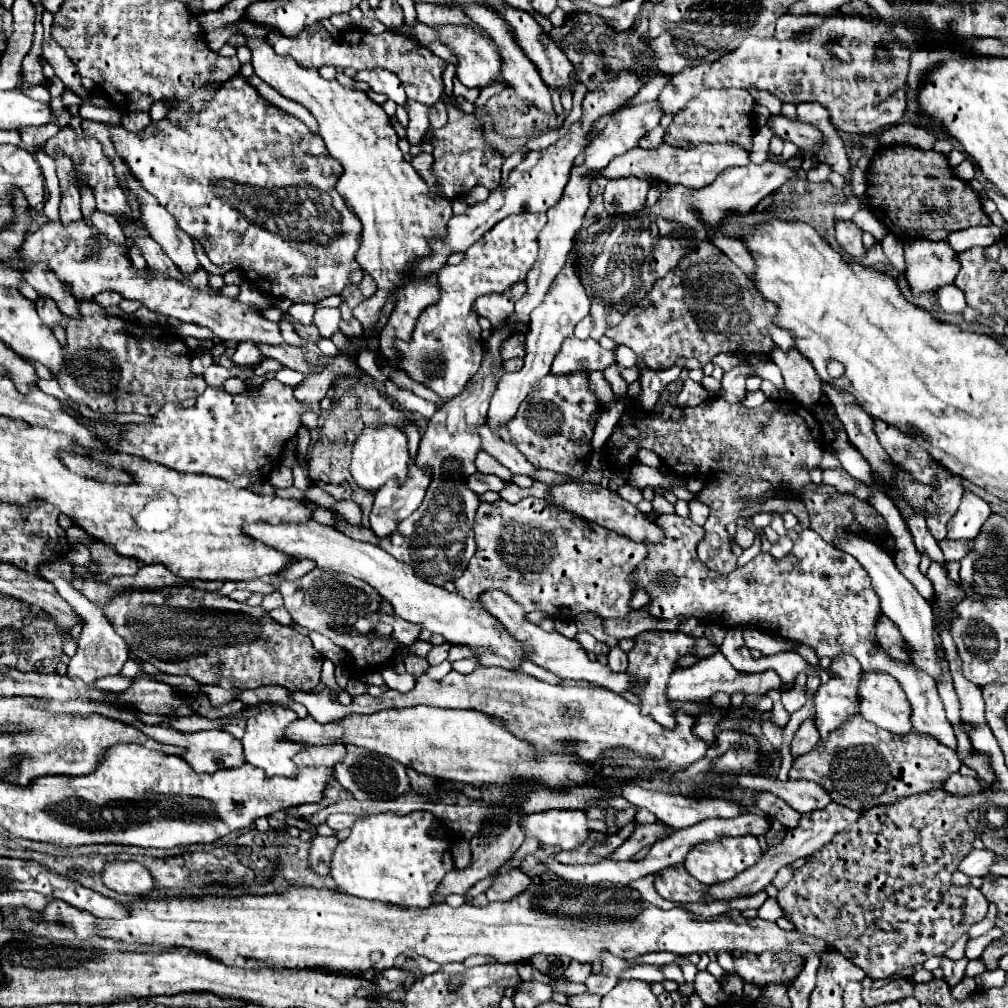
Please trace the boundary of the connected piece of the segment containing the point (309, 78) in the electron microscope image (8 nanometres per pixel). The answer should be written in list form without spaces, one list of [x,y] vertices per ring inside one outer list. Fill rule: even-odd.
[[[244,18],[236,22],[236,32],[246,38],[246,46],[252,52],[250,62],[254,74],[284,98],[294,100],[312,112],[318,122],[318,136],[324,140],[330,156],[344,168],[336,182],[336,190],[362,222],[362,244],[356,260],[378,284],[376,294],[354,308],[354,318],[362,322],[366,332],[372,332],[390,292],[396,294],[396,306],[388,324],[380,332],[380,352],[388,362],[394,362],[394,338],[408,340],[420,312],[438,298],[436,274],[422,282],[414,282],[404,270],[430,252],[430,238],[446,238],[447,224],[453,216],[451,200],[432,196],[426,182],[418,176],[412,164],[404,160],[404,154],[398,148],[398,134],[382,106],[372,102],[362,90],[342,86],[338,80],[324,80],[316,68],[306,68],[294,58],[278,56],[268,44],[268,34],[272,30],[272,26],[254,24]]]

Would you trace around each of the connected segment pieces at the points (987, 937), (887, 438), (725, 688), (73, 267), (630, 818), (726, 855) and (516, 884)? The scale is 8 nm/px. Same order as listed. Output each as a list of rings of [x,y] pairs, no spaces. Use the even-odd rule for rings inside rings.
[[[996,928],[988,930],[988,932],[986,932],[984,936],[980,936],[980,938],[970,938],[968,944],[966,944],[966,958],[968,958],[968,960],[978,958],[978,956],[984,952],[984,948],[986,948],[990,942],[994,942],[996,938],[1000,938],[1000,930],[996,930]]]
[[[872,418],[872,422],[874,422],[874,432],[876,432],[880,444],[882,444],[882,446],[886,448],[886,452],[890,454],[892,462],[898,464],[902,470],[906,470],[906,472],[912,476],[912,480],[922,482],[922,484],[928,484],[928,486],[934,488],[930,500],[932,500],[932,504],[938,508],[938,514],[928,514],[926,526],[928,526],[930,534],[932,534],[936,540],[944,538],[944,536],[948,534],[946,524],[948,524],[948,520],[956,514],[958,504],[960,504],[960,498],[962,498],[962,494],[964,494],[962,480],[960,480],[958,476],[952,476],[950,470],[946,470],[940,462],[936,462],[936,460],[930,456],[930,452],[924,450],[924,448],[914,440],[914,434],[912,434],[912,432],[898,430],[896,426],[892,426],[892,424],[884,422],[884,420],[878,420],[878,418]]]
[[[714,654],[714,656],[698,660],[696,664],[688,666],[688,668],[676,668],[670,674],[670,680],[666,686],[666,696],[670,700],[680,700],[680,702],[700,702],[700,700],[708,700],[716,692],[726,692],[726,694],[742,692],[746,696],[756,696],[756,694],[766,694],[770,690],[778,690],[778,692],[786,690],[784,682],[780,680],[780,676],[774,670],[766,670],[760,674],[742,674],[742,672],[734,670],[732,664],[724,656]]]
[[[84,218],[70,224],[64,224],[60,220],[46,222],[26,238],[22,256],[34,262],[48,262],[48,266],[52,266],[52,272],[72,286],[74,296],[92,298],[102,290],[114,290],[128,300],[142,302],[146,308],[158,314],[210,328],[220,340],[236,338],[240,342],[256,340],[268,344],[280,344],[284,340],[278,324],[266,320],[258,308],[226,298],[224,294],[212,290],[208,284],[208,272],[204,268],[198,268],[194,274],[184,276],[182,280],[148,270],[132,270],[128,248],[108,240],[96,226],[90,226]]]
[[[626,808],[626,810],[618,810],[616,812],[616,828],[614,830],[620,830],[624,828],[628,822],[634,822],[634,816],[636,816],[636,808]]]
[[[726,836],[726,838],[714,840],[714,842],[700,842],[700,844],[692,846],[692,850],[684,858],[684,868],[698,882],[710,886],[710,884],[732,880],[734,876],[744,872],[748,866],[752,866],[756,860],[760,860],[760,854],[762,854],[762,850],[760,850],[756,836],[736,836],[736,838]]]
[[[512,868],[510,872],[504,872],[496,878],[496,882],[486,890],[486,896],[488,900],[516,898],[516,894],[524,892],[528,884],[530,884],[530,878],[520,868]]]

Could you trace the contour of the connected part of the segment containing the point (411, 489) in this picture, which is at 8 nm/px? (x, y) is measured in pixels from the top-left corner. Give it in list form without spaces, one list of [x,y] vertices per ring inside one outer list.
[[[410,464],[406,482],[388,480],[378,492],[376,502],[369,516],[370,529],[378,537],[384,537],[396,530],[398,524],[412,514],[424,500],[430,484],[428,470]]]

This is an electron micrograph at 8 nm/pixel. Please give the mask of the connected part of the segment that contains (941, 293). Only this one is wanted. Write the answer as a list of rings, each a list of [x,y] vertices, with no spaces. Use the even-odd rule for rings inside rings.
[[[946,284],[940,286],[938,292],[938,302],[946,312],[962,312],[966,308],[966,300],[964,300],[964,292],[956,286],[956,284]]]

